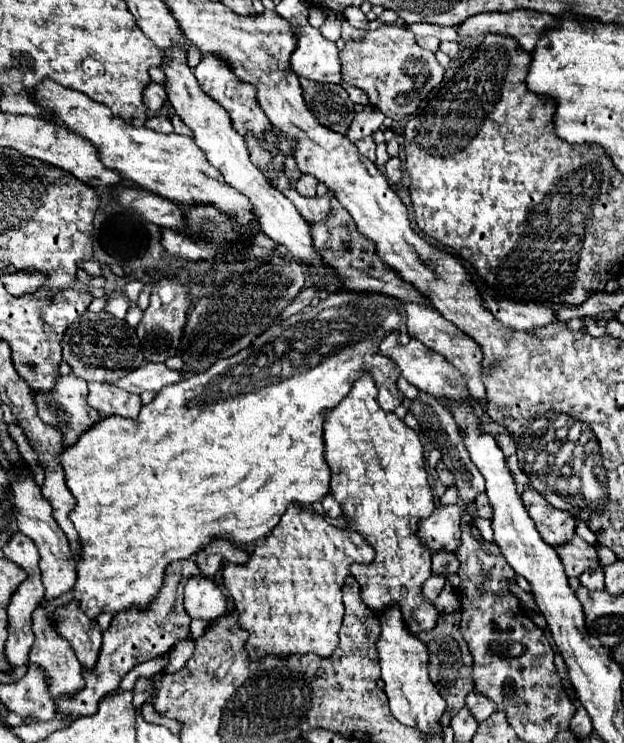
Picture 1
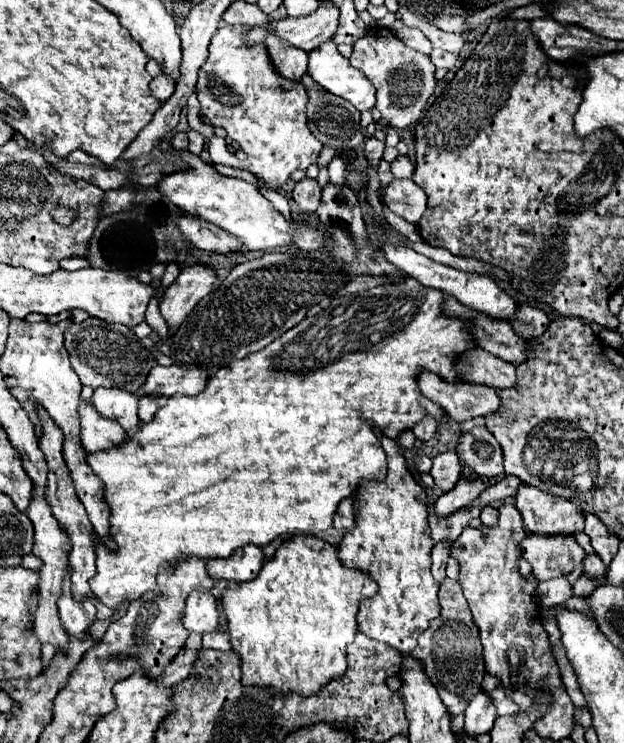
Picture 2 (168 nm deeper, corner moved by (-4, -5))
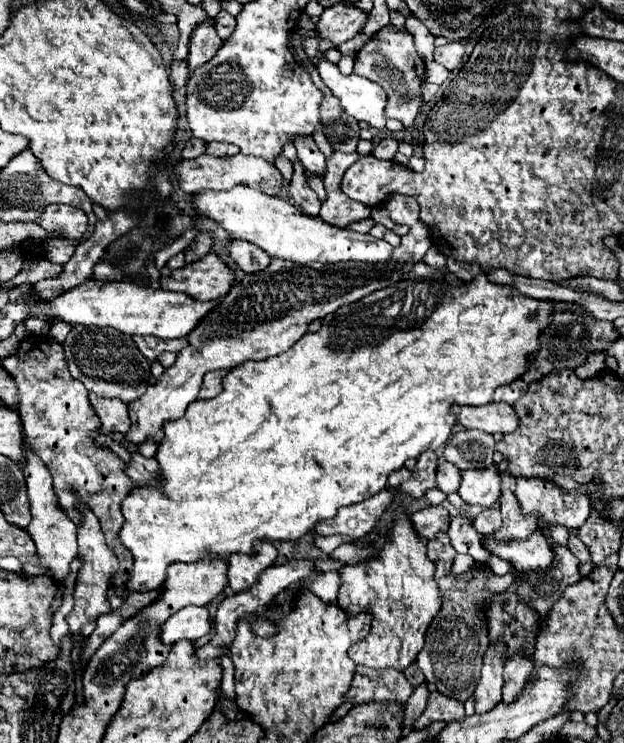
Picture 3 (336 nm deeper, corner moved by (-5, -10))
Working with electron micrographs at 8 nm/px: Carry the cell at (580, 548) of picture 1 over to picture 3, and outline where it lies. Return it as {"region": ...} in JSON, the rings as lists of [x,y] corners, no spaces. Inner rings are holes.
{"region":[[[535,531],[527,539],[493,539],[491,535],[481,537],[483,549],[509,561],[517,571],[543,571],[553,561],[553,551],[545,535]]]}

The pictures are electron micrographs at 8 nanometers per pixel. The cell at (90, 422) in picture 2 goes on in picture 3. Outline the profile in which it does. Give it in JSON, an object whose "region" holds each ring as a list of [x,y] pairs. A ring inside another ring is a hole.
{"region":[[[131,453],[131,461],[127,465],[127,475],[135,483],[151,483],[155,475],[159,475],[159,463],[155,459],[147,459],[141,453]]]}

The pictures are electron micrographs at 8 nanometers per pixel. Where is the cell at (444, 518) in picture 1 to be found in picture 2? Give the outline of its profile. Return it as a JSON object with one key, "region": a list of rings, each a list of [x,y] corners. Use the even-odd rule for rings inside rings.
{"region":[[[460,478],[458,484],[456,484],[450,492],[444,492],[444,494],[438,498],[438,502],[434,504],[434,514],[436,514],[438,518],[456,514],[458,510],[470,506],[472,500],[476,500],[484,488],[486,488],[486,486],[482,484],[480,478],[478,478],[478,480]]]}

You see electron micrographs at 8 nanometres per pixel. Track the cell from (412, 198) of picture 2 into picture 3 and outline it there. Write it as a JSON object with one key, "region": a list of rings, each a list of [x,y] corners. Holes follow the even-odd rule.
{"region":[[[389,199],[387,211],[389,211],[391,217],[397,217],[399,223],[405,223],[405,225],[411,227],[409,233],[401,239],[401,245],[393,249],[391,261],[387,261],[387,263],[347,261],[347,263],[335,263],[335,265],[321,265],[321,263],[297,265],[297,263],[291,263],[291,261],[273,259],[271,265],[265,271],[243,275],[243,279],[237,281],[233,285],[233,289],[219,301],[219,305],[199,323],[199,327],[187,335],[189,347],[185,347],[177,355],[175,365],[165,369],[163,375],[155,381],[155,385],[149,385],[147,391],[139,399],[129,403],[131,429],[123,435],[125,441],[131,443],[131,445],[141,445],[147,439],[151,439],[153,443],[159,443],[159,439],[163,439],[163,423],[179,419],[185,413],[187,405],[197,399],[205,373],[215,371],[215,369],[233,369],[233,367],[249,361],[249,359],[259,361],[259,359],[267,359],[267,357],[285,353],[289,347],[293,347],[295,341],[299,341],[309,331],[311,321],[323,319],[323,317],[335,313],[339,307],[351,305],[351,303],[363,299],[365,295],[369,295],[373,291],[385,289],[385,287],[401,281],[413,269],[415,263],[423,261],[423,223],[417,223],[419,205],[415,201],[391,201]]]}

